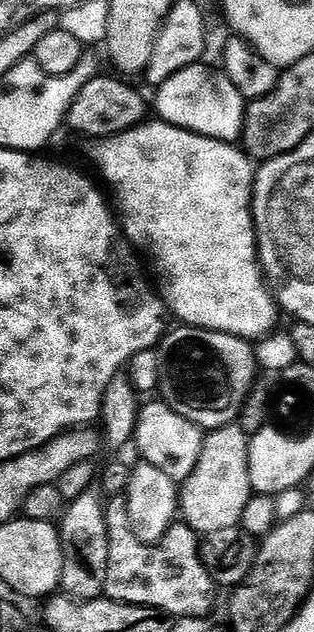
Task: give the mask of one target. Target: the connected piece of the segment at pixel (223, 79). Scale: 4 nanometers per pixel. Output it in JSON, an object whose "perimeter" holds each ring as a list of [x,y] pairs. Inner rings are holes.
{"perimeter":[[[204,62],[191,64],[172,76],[172,86],[176,88],[172,88],[174,92],[166,90],[166,96],[174,102],[174,94],[188,92],[188,96],[184,96],[186,124],[184,124],[184,104],[180,106],[172,124],[175,128],[197,132],[198,135],[211,140],[221,140],[223,144],[235,145],[244,135],[245,98],[242,94],[238,94],[234,82],[230,82],[230,78],[219,67],[207,68],[206,64]]]}

